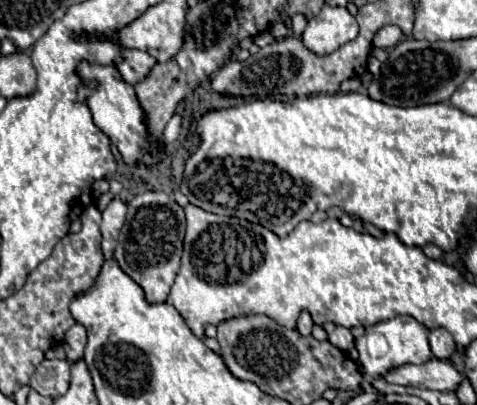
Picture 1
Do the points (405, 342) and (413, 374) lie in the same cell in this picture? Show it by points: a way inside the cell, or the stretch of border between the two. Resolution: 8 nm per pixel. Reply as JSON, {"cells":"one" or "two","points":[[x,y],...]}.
{"cells":"two","points":[[383,376],[386,371],[400,365],[408,363],[421,365],[429,361],[433,356]]}

